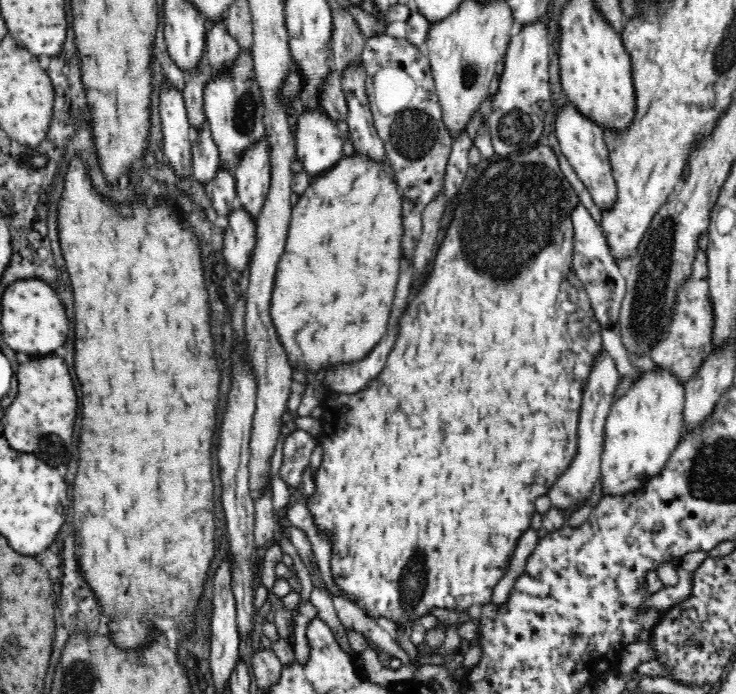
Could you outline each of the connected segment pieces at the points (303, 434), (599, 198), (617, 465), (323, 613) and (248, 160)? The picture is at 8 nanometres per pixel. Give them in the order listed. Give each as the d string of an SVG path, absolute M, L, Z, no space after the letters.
M296 428L285 436L283 443L283 459L279 469L280 478L295 489L302 482L302 474L309 466L311 454L318 444L307 431Z
M566 103L556 115L554 129L558 138L559 148L568 159L578 178L590 192L594 204L599 210L608 210L616 202L616 179L614 179L611 163L608 157L608 147L605 144L604 132L594 121L580 115L573 104Z
M656 365L652 372L642 372L625 395L612 403L600 458L602 494L625 495L642 490L646 480L662 472L683 437L684 386L668 369Z
M314 587L310 594L310 601L317 609L318 615L316 618L324 620L326 624L332 629L340 647L344 648L345 652L351 656L351 662L354 662L355 668L359 670L359 674L366 678L365 666L363 665L363 658L361 654L356 653L350 648L348 637L346 637L346 628L340 623L336 609L334 609L333 597L327 592L325 588Z
M266 136L245 150L234 171L240 204L257 220L271 185L270 145Z

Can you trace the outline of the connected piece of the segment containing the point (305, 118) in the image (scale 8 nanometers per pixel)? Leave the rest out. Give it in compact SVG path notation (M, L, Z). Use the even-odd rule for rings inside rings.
M322 108L306 109L298 118L294 131L297 160L310 178L326 174L342 160L345 142L337 124Z

